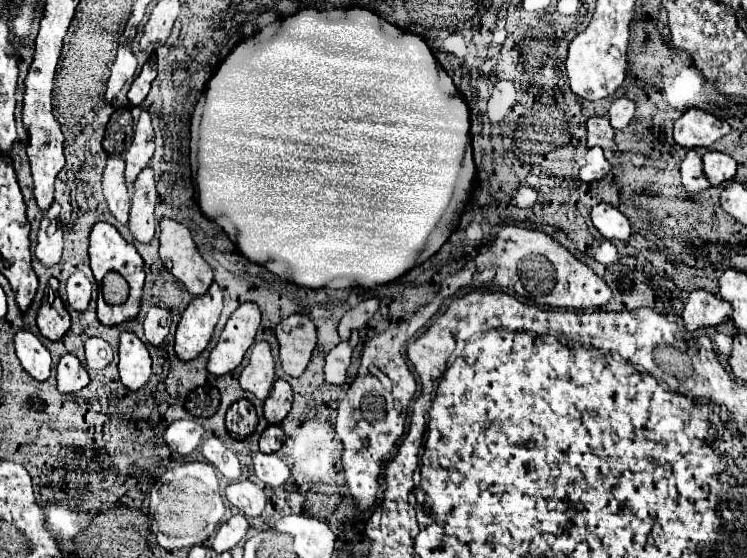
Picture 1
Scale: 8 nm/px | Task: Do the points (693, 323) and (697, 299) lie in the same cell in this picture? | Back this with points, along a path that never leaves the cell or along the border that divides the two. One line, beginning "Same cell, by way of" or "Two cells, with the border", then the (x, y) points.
Same cell, by way of (697, 311)

